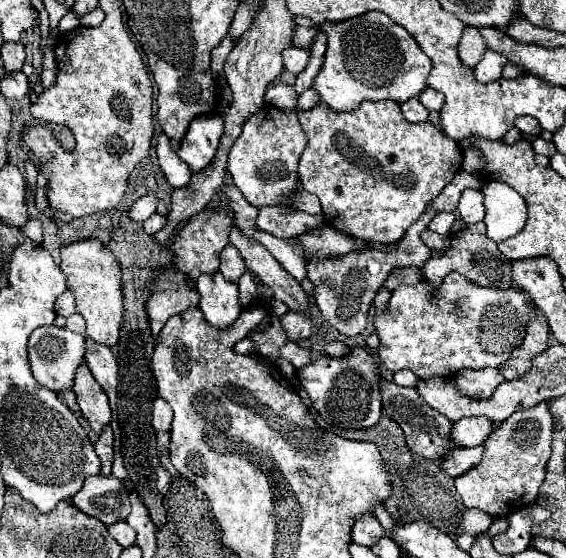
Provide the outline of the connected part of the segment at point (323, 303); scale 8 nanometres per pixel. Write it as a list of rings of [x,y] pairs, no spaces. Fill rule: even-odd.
[[[465,171],[465,175],[457,173],[453,177],[453,181],[449,185],[445,185],[445,189],[435,197],[435,201],[431,201],[431,205],[427,205],[425,213],[407,229],[405,237],[395,245],[395,249],[381,251],[375,247],[367,247],[367,249],[353,251],[343,257],[319,259],[319,261],[307,263],[307,277],[315,285],[315,289],[313,289],[315,301],[321,309],[321,315],[333,329],[337,329],[339,333],[343,333],[347,337],[363,333],[363,329],[367,325],[371,301],[377,295],[377,291],[381,289],[383,281],[389,277],[389,273],[395,267],[423,267],[423,263],[431,257],[429,247],[425,247],[425,243],[421,241],[423,229],[427,229],[429,221],[439,211],[455,211],[463,189],[483,189],[483,179],[479,175],[471,175],[467,171]]]

